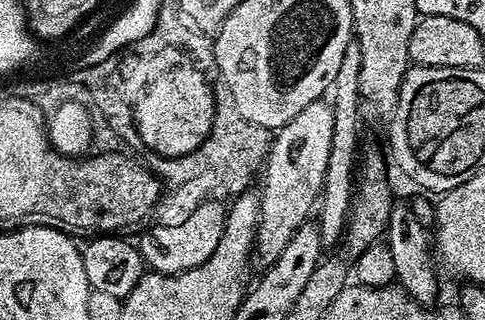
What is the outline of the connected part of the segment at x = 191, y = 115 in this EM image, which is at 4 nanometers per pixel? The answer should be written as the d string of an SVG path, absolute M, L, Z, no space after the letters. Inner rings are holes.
M156 42L150 46L150 58L128 58L128 88L118 88L114 94L116 98L124 104L130 116L130 124L134 130L134 136L140 140L140 144L148 144L156 154L160 154L160 160L164 162L178 162L178 160L188 160L190 156L198 154L202 148L202 140L210 136L210 128L218 124L218 92L214 98L208 96L208 90L200 80L222 80L220 69L216 60L204 60L202 54L209 54L211 50L198 50L198 48L188 48L170 44Z

